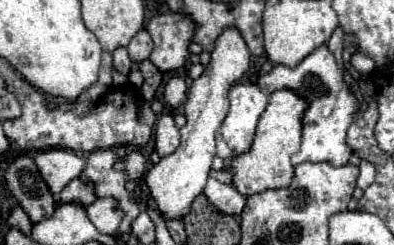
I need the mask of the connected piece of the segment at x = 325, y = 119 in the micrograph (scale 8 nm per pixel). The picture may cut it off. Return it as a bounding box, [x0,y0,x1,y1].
[256,44,360,166]

